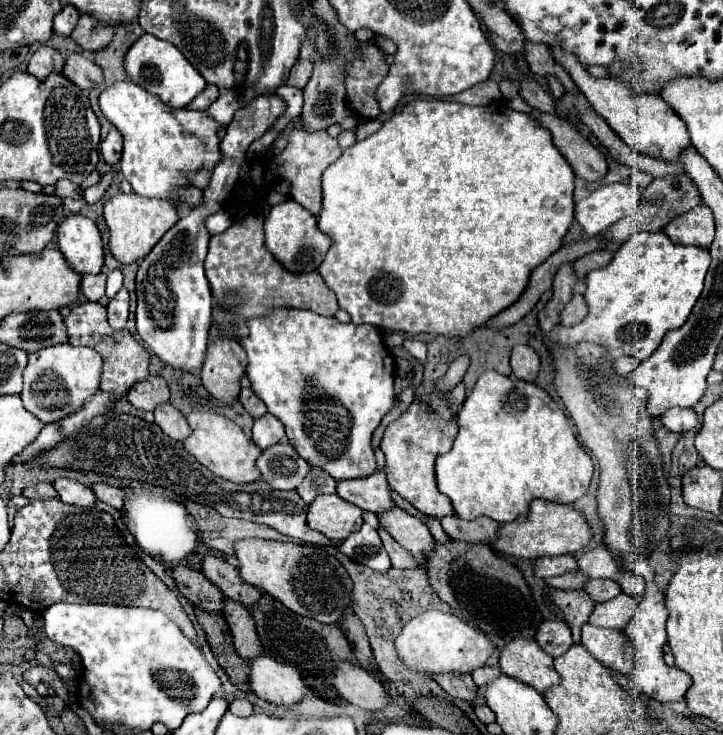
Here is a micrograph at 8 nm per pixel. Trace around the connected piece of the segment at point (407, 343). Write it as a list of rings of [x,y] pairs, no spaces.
[[[405,339],[405,341],[403,341],[403,347],[405,347],[415,359],[419,359],[421,363],[425,361],[425,357],[427,357],[427,345],[425,345],[425,343],[421,343],[421,341],[417,341],[417,339]]]

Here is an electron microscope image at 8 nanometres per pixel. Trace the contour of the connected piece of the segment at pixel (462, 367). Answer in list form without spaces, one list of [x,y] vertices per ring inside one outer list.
[[[459,357],[459,359],[455,359],[453,363],[451,363],[451,367],[449,367],[449,371],[447,371],[447,375],[441,379],[441,381],[437,381],[437,385],[441,387],[441,389],[451,389],[451,387],[455,387],[461,379],[463,379],[463,375],[465,375],[465,371],[467,371],[467,367],[469,367],[469,357]]]

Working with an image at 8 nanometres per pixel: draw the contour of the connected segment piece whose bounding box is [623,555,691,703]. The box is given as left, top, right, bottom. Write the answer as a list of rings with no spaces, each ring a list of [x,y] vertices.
[[[625,555],[623,561],[627,563],[627,567],[633,573],[643,577],[645,583],[647,583],[647,595],[645,595],[643,603],[639,605],[637,613],[633,615],[633,619],[629,621],[629,625],[625,627],[627,635],[637,645],[637,667],[631,673],[631,681],[633,681],[635,689],[639,689],[647,699],[655,699],[655,701],[661,701],[661,703],[681,701],[685,697],[687,689],[691,687],[691,679],[685,671],[679,671],[677,667],[669,667],[663,661],[663,645],[667,643],[667,633],[665,633],[667,611],[665,611],[665,603],[663,603],[663,593],[655,587],[651,563],[649,563],[649,559],[645,559],[641,555]]]

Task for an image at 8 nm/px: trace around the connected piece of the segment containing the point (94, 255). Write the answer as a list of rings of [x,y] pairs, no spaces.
[[[69,215],[57,227],[59,251],[69,267],[79,275],[97,275],[103,269],[101,233],[89,217]]]

